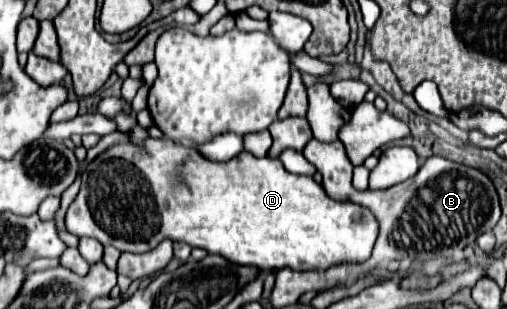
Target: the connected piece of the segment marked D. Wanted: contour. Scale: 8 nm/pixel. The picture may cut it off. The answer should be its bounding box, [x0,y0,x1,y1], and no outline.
[66,137,378,271]

